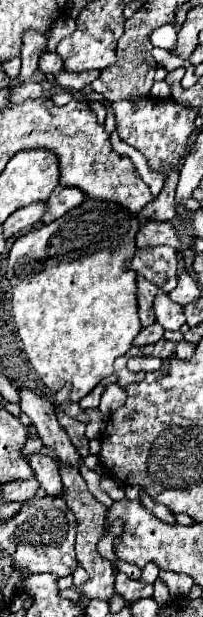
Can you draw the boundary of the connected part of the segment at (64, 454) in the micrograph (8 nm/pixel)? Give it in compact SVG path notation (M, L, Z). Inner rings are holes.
M19 389L19 405L21 405L21 411L31 417L31 421L37 427L37 433L43 439L43 443L57 451L59 461L71 461L71 465L79 467L79 463L77 463L79 453L71 445L65 429L61 425L57 425L53 403L45 397L35 395L29 389Z

